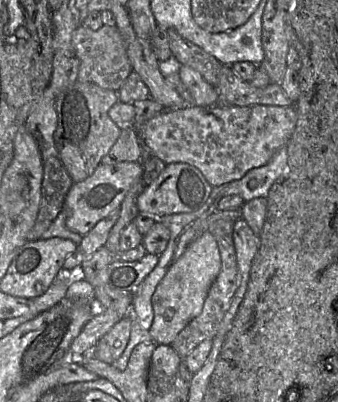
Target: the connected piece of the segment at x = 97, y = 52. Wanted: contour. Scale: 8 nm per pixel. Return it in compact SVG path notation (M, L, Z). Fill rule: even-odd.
M81 24L73 32L72 45L80 61L78 81L93 83L103 89L119 91L133 71L125 43L116 25L103 25L98 30L92 30Z

